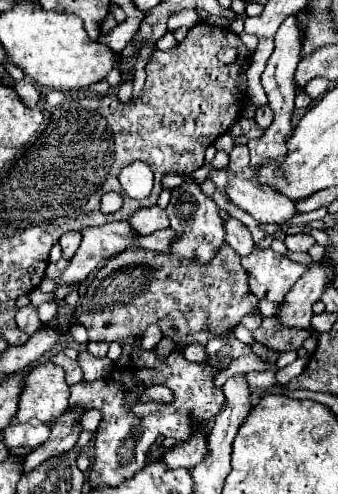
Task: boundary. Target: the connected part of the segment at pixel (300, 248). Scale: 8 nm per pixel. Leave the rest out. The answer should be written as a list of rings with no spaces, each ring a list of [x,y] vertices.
[[[291,234],[285,238],[285,244],[291,252],[307,252],[315,244],[315,240],[305,234]]]

